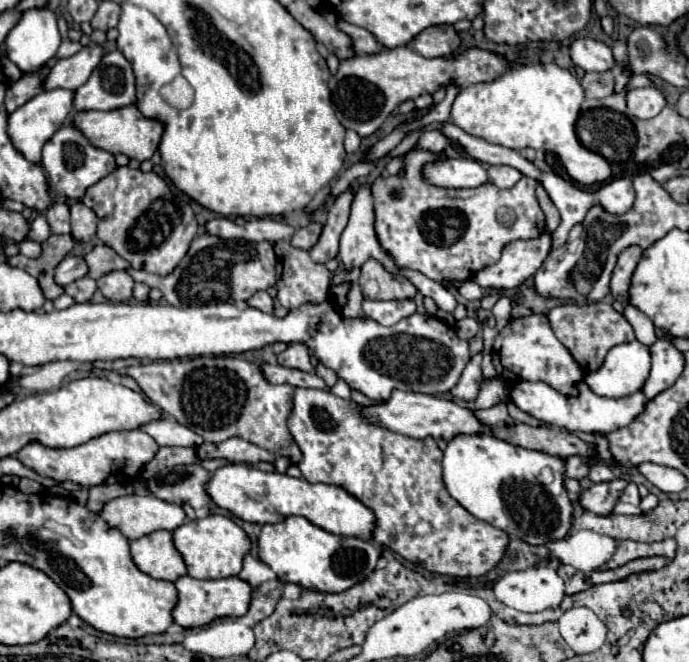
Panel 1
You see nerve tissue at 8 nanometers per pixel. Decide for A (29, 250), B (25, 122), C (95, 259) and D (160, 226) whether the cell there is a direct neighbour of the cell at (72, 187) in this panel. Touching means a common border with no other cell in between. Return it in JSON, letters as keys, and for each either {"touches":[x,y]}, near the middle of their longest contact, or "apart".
{"A":"apart","B":{"touches":[46,141]},"C":"apart","D":{"touches":[100,180]}}

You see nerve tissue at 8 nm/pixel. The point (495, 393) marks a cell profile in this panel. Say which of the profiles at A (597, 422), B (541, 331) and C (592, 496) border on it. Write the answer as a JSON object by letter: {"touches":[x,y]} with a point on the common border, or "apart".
{"A":{"touches":[508,393]},"B":{"touches":[502,380]},"C":"apart"}

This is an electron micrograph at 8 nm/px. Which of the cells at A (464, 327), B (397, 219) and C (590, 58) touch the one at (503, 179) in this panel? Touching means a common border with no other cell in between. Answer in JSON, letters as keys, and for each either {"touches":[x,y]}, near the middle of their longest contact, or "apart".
{"A":"apart","B":{"touches":[505,188]},"C":"apart"}

